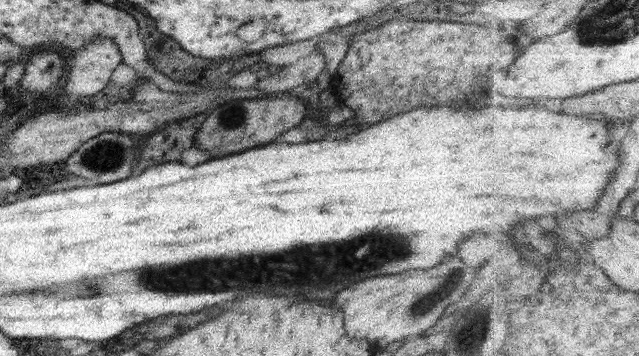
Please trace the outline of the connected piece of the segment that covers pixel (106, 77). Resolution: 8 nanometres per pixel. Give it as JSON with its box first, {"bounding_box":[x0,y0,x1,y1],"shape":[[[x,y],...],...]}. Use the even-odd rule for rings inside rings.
{"bounding_box":[63,36,122,97],"shape":[[[104,36],[95,37],[75,50],[68,77],[63,86],[64,93],[90,97],[98,91],[102,91],[109,82],[111,73],[122,61],[117,45],[111,39]]]}

